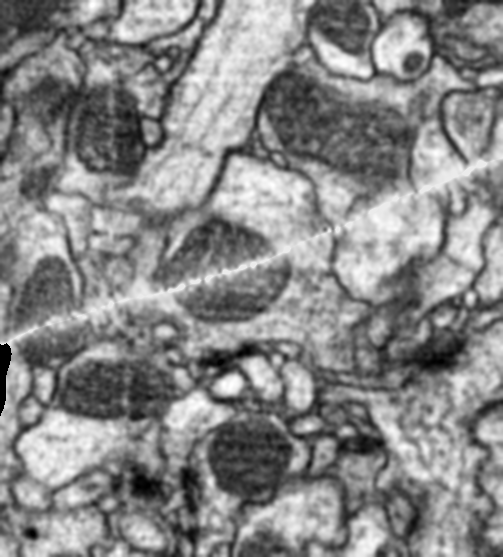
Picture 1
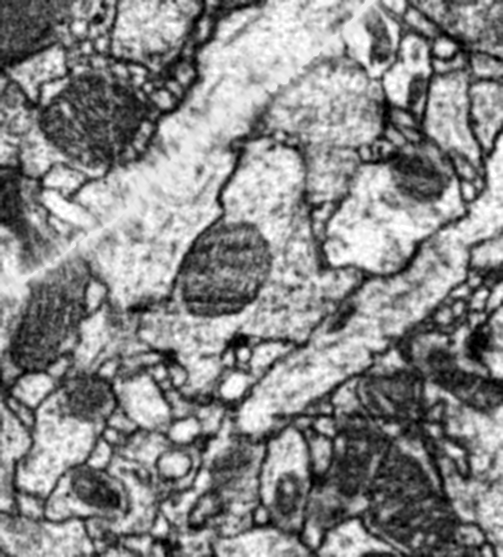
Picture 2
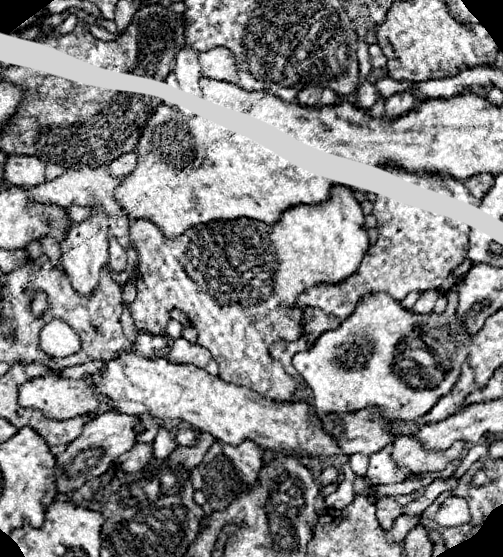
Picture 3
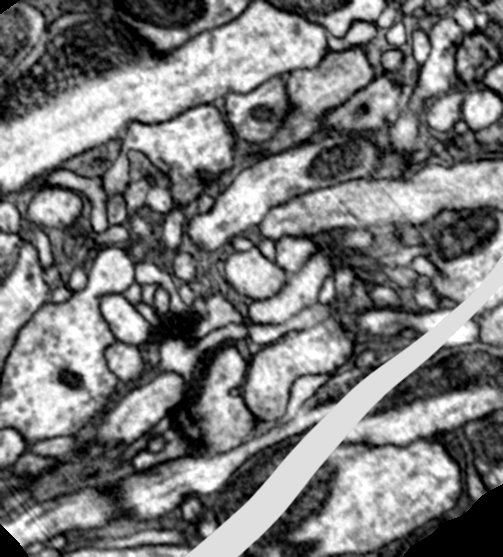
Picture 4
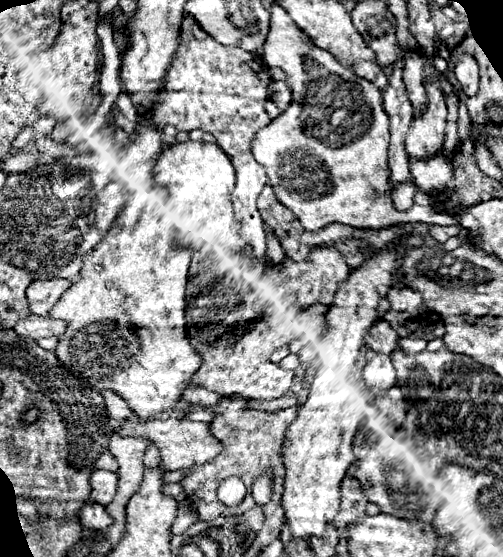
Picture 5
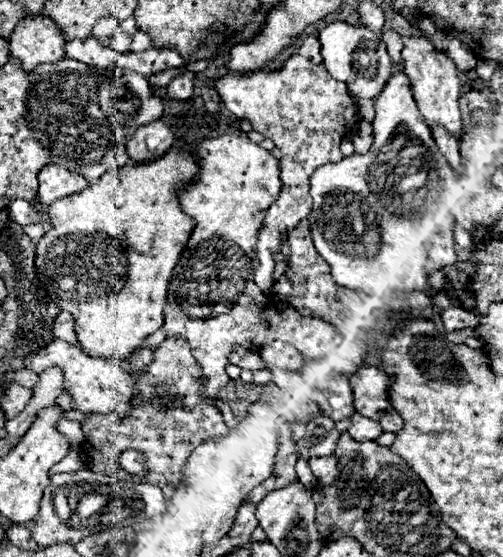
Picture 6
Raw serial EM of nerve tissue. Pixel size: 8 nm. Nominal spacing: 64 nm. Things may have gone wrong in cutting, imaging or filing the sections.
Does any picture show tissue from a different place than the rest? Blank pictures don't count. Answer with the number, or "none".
4

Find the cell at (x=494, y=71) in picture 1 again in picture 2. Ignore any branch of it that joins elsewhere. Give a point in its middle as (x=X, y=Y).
(x=485, y=66)

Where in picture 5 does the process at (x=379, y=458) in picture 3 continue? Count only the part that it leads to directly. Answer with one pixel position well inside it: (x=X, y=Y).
(x=430, y=177)

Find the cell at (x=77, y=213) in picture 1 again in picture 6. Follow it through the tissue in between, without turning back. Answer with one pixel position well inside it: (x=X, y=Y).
(x=55, y=183)

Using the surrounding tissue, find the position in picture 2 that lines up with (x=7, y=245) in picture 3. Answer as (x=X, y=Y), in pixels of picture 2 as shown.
(x=83, y=447)

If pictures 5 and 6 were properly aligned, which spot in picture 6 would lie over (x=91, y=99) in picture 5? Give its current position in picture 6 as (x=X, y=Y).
(x=184, y=51)

